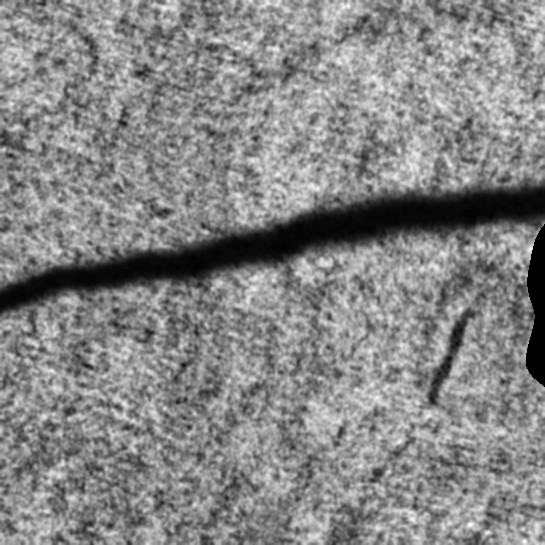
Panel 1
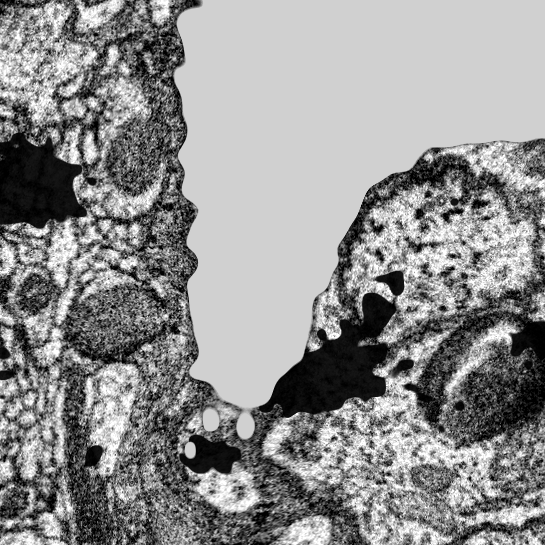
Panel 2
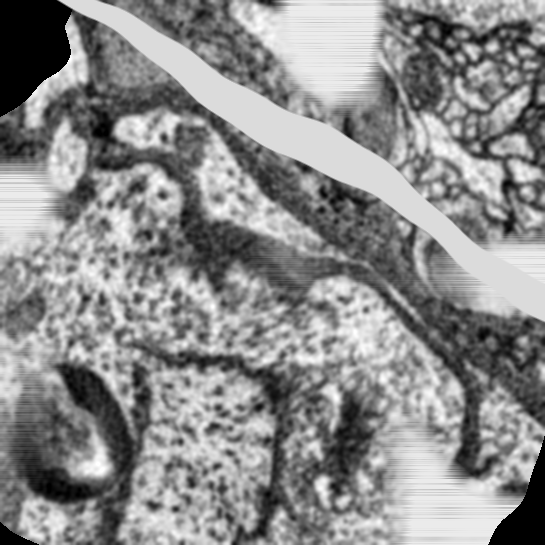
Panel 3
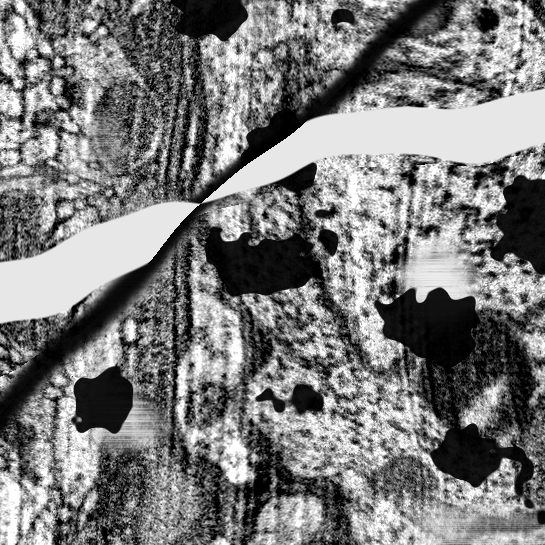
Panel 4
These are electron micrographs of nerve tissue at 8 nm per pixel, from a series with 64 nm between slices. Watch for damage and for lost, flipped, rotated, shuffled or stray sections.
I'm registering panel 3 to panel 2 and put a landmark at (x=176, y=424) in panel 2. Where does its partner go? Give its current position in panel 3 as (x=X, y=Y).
(x=225, y=129)

